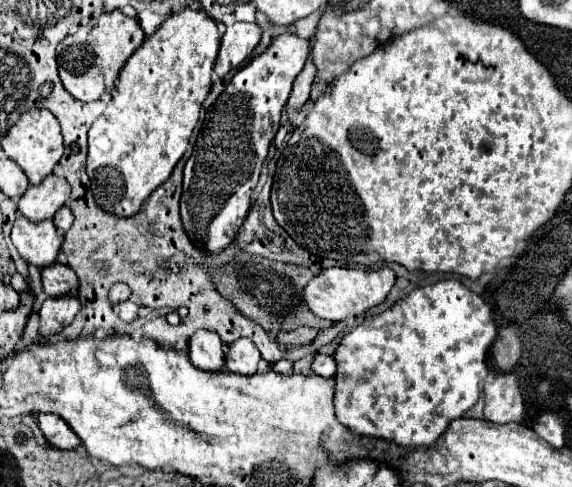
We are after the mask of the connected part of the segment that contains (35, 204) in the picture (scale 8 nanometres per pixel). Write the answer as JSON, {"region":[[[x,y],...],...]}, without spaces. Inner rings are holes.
{"region":[[[51,173],[45,183],[29,185],[19,199],[19,211],[31,221],[53,219],[55,211],[69,199],[69,183],[63,177]]]}

